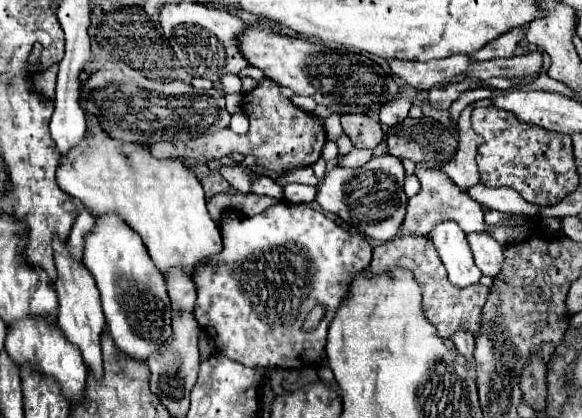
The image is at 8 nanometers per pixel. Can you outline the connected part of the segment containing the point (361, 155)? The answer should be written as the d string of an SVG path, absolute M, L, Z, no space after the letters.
M353 148L351 154L339 158L339 166L349 166L349 168L361 168L365 162L369 162L375 156L375 150L357 150Z

